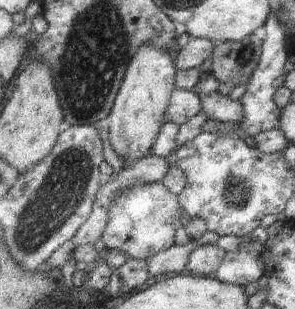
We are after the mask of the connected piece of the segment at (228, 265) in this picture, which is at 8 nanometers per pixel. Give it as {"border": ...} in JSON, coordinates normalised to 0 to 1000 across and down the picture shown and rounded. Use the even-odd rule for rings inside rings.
{"border":[[[817,806],[807,816],[769,816],[729,896],[759,916],[834,929],[854,909],[875,909],[898,883],[892,819]]]}

